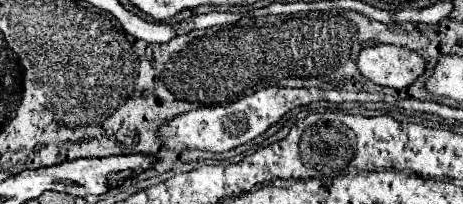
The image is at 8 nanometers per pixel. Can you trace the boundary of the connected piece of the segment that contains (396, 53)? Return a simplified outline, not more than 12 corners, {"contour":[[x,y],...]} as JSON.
{"contour":[[373,45],[357,67],[377,85],[405,89],[425,71],[407,47]]}

